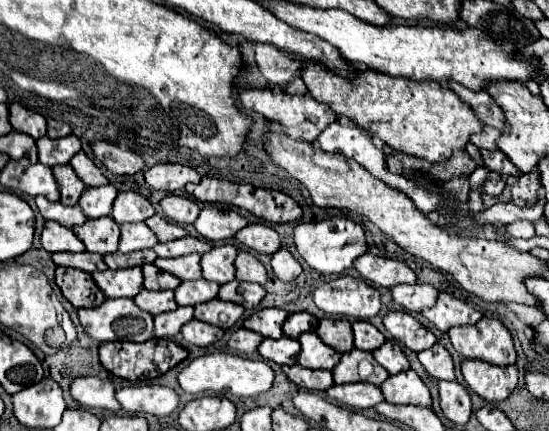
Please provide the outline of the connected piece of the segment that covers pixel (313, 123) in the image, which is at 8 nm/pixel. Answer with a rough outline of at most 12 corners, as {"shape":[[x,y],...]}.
{"shape":[[242,91],[244,109],[302,131],[304,141],[336,119],[310,95]]}

